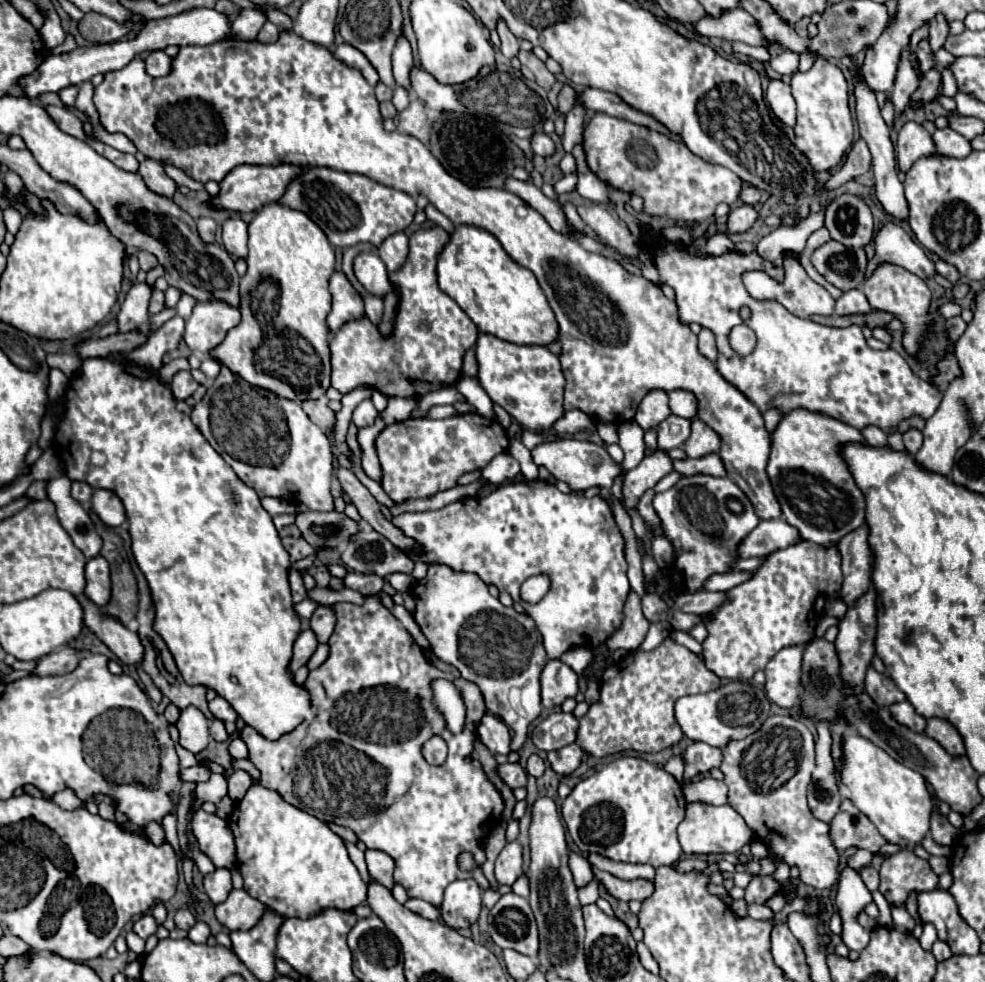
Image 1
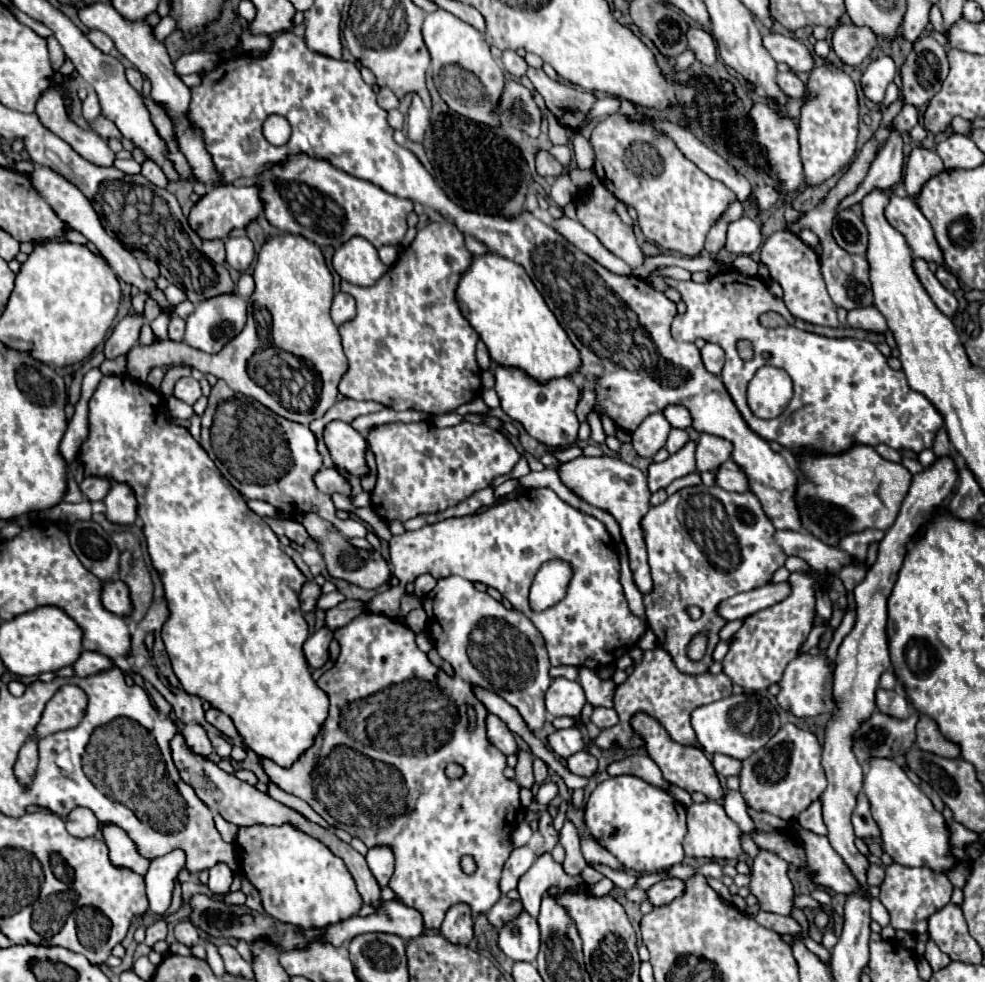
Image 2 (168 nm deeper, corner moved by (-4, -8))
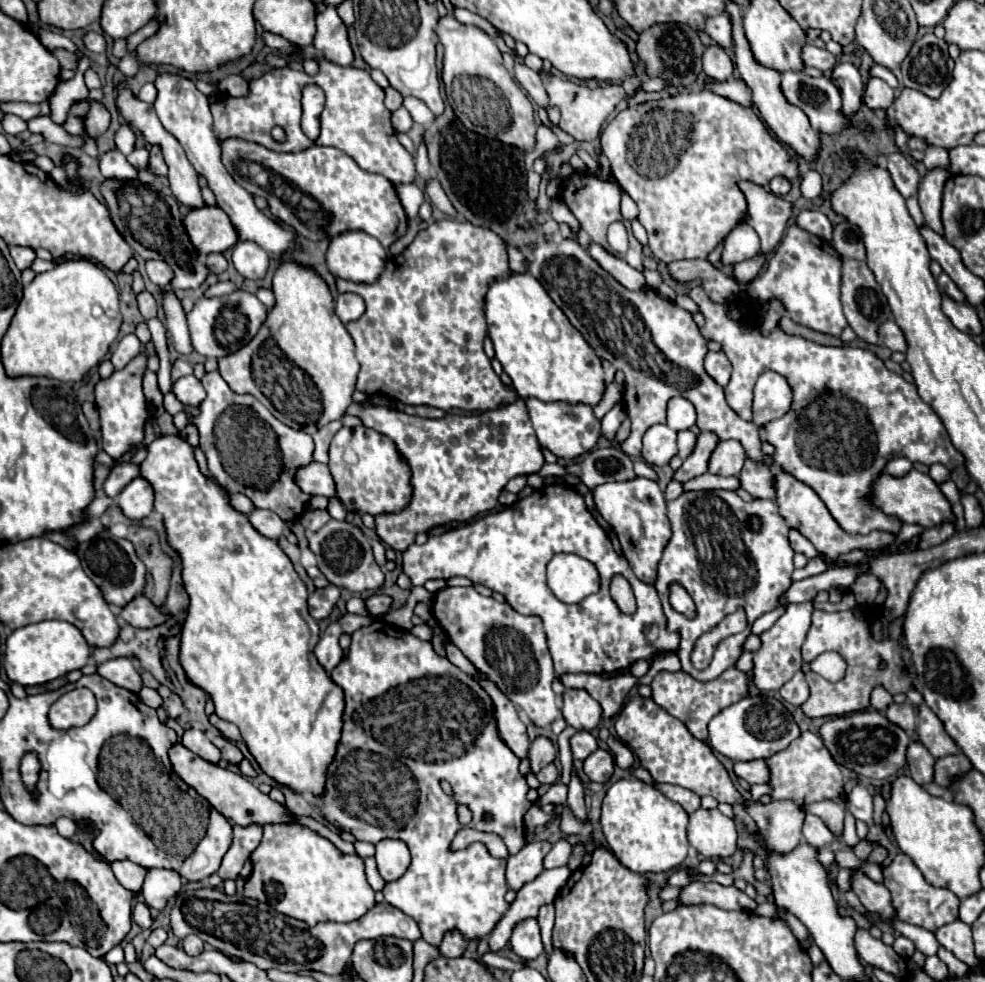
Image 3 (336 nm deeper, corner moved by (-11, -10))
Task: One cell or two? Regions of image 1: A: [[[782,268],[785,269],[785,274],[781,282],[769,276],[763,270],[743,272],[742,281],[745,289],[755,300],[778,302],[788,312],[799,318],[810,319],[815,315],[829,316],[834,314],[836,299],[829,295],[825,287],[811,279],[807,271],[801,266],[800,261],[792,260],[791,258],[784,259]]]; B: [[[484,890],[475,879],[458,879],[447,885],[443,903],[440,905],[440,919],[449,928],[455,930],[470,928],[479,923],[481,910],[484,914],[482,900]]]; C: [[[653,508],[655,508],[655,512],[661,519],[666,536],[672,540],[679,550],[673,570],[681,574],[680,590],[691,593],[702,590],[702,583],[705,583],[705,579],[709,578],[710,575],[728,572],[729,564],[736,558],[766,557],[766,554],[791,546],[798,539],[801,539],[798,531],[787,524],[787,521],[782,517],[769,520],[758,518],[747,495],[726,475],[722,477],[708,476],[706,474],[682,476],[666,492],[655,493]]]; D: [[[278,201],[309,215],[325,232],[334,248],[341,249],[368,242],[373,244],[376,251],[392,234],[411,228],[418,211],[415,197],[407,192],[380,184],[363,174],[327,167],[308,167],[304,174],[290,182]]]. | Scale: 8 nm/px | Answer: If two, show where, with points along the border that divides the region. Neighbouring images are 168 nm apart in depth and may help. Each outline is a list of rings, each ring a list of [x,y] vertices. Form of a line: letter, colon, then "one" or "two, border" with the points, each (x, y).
A: one
B: one
C: two, border (760, 519), (734, 548), (733, 553), (737, 557)
D: one

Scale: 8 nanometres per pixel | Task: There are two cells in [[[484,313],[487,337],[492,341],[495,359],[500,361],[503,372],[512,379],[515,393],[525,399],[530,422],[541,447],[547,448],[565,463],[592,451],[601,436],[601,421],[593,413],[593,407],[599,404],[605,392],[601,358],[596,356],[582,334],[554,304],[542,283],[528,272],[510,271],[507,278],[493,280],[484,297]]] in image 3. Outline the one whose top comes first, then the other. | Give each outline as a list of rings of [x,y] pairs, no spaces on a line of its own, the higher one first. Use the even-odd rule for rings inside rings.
[[[510,271],[507,278],[493,280],[484,297],[487,337],[492,341],[495,359],[508,374],[517,395],[525,399],[537,398],[545,403],[583,403],[595,407],[605,392],[604,372],[600,359],[584,340],[582,334],[570,324],[566,315],[548,296],[532,274]]]
[[[528,397],[525,398],[525,405],[538,443],[565,463],[579,459],[596,447],[596,441],[601,436],[601,421],[594,417],[593,407],[588,404],[545,403],[537,398]]]

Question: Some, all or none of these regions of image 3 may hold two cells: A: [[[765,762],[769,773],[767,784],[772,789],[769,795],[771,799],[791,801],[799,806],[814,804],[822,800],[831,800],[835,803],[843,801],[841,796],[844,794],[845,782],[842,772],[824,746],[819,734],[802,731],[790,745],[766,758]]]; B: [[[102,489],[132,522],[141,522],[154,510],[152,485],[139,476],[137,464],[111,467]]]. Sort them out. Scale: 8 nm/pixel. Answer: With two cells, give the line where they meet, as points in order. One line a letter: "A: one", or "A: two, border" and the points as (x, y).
A: one
B: two, border (138, 476), (125, 487), (114, 499)

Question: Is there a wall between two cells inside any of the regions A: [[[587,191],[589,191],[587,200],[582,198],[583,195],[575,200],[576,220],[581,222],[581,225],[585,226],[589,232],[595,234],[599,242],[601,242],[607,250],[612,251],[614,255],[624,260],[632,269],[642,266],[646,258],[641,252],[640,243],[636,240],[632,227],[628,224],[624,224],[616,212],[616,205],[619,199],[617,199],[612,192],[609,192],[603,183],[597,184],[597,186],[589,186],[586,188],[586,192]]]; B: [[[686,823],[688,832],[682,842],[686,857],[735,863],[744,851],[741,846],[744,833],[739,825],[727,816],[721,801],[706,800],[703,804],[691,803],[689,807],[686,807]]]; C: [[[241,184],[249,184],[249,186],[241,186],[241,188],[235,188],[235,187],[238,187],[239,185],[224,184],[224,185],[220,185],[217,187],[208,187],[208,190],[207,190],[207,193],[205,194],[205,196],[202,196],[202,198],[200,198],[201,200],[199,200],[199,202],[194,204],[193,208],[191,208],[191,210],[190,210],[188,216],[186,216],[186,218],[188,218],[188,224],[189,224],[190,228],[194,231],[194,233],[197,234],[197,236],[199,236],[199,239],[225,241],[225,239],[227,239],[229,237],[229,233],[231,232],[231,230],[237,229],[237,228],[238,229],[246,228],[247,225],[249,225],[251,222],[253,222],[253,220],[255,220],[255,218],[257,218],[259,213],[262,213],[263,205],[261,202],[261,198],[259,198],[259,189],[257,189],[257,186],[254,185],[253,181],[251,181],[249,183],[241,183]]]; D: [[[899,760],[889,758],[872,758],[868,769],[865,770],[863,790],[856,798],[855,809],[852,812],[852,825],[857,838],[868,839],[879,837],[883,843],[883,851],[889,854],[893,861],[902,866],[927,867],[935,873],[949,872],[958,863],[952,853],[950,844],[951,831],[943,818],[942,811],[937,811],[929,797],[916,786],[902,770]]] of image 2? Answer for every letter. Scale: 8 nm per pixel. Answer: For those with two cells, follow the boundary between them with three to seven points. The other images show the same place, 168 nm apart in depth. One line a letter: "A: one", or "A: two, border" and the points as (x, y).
A: one
B: one
C: one
D: two, border (863, 789), (869, 802), (870, 814), (879, 830), (879, 837)

